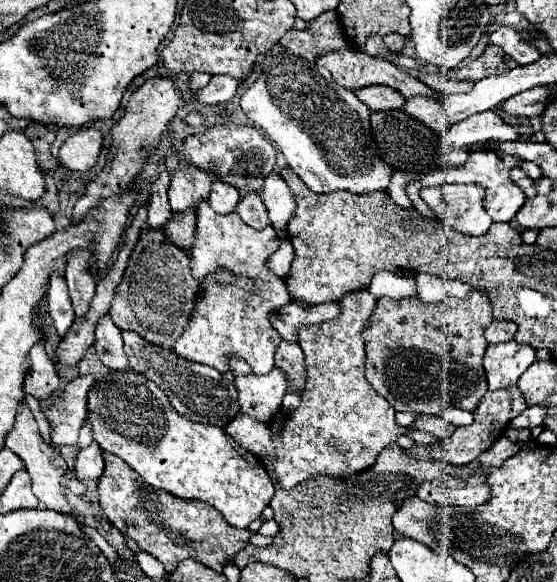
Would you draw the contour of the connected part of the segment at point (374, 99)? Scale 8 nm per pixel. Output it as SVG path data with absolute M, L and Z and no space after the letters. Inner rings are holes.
M370 85L364 89L356 89L354 91L356 97L366 103L372 111L384 111L384 109L400 109L404 105L404 97L390 87L382 87L382 85Z

